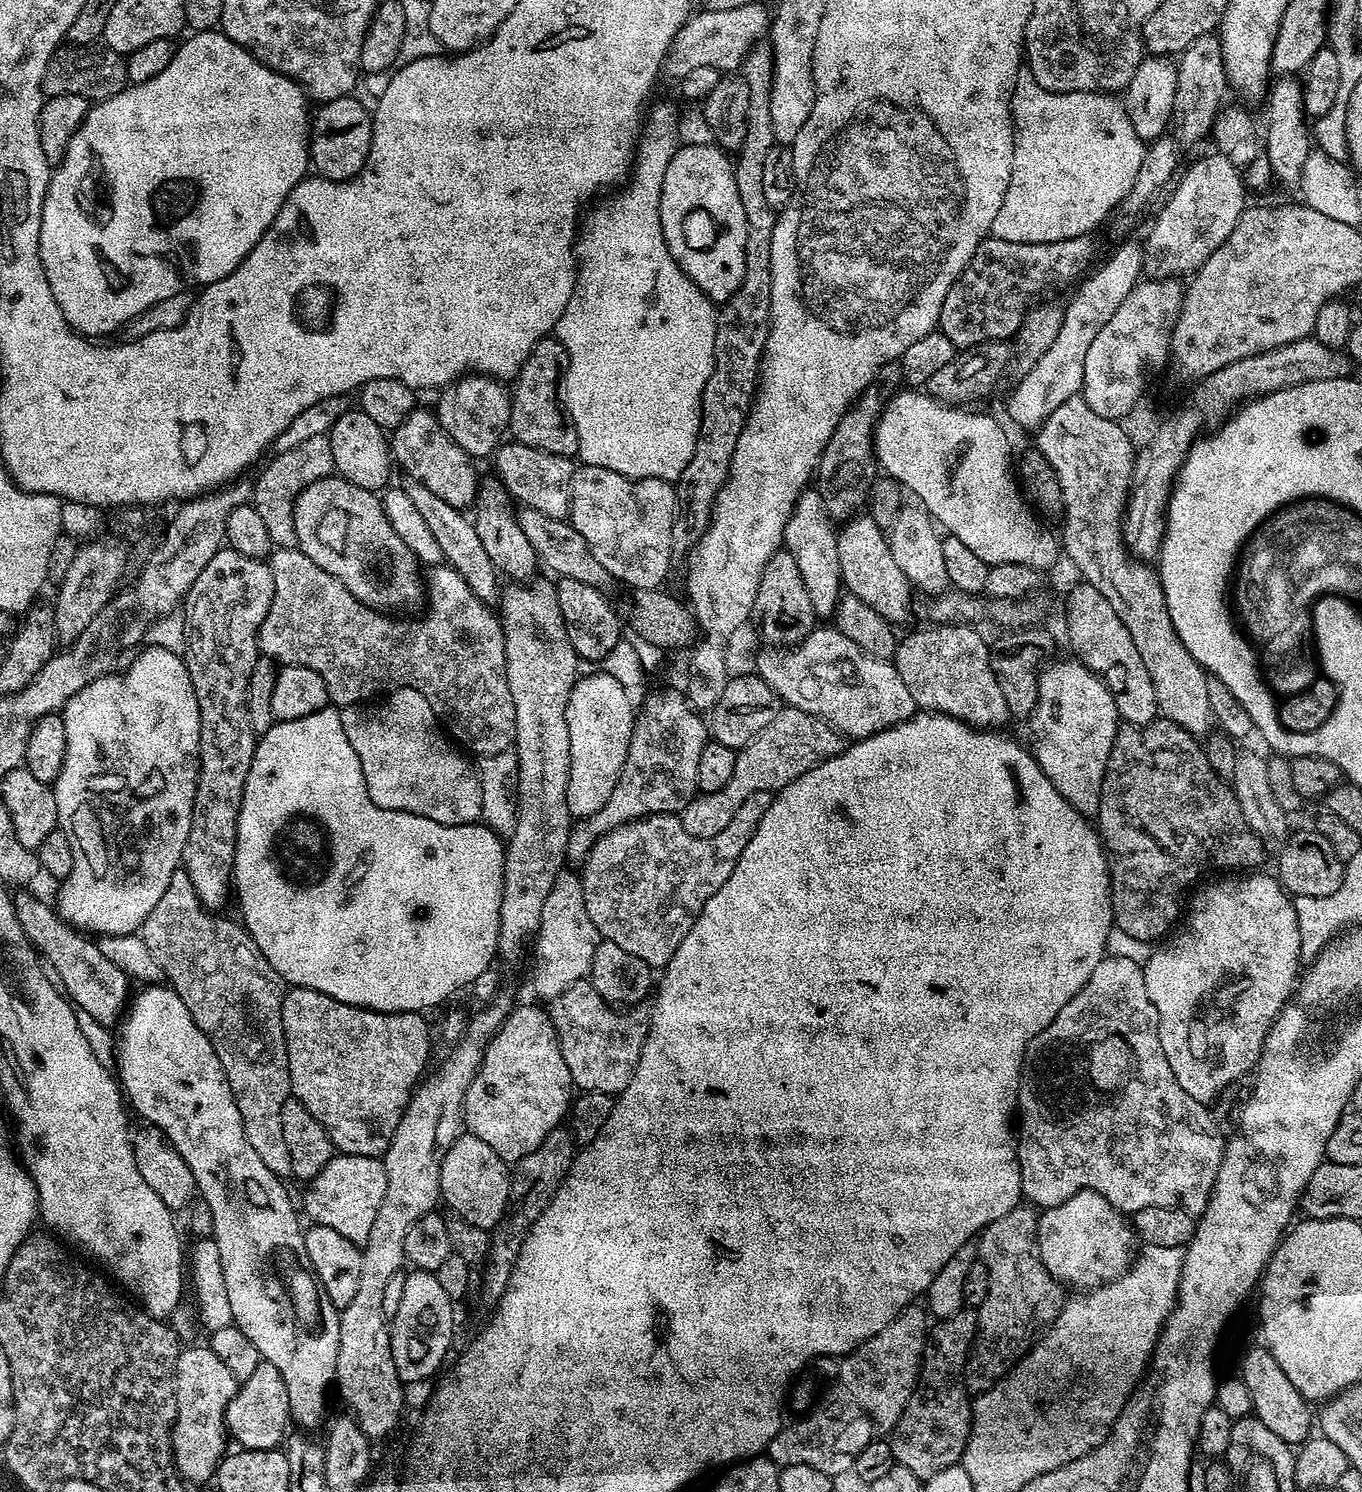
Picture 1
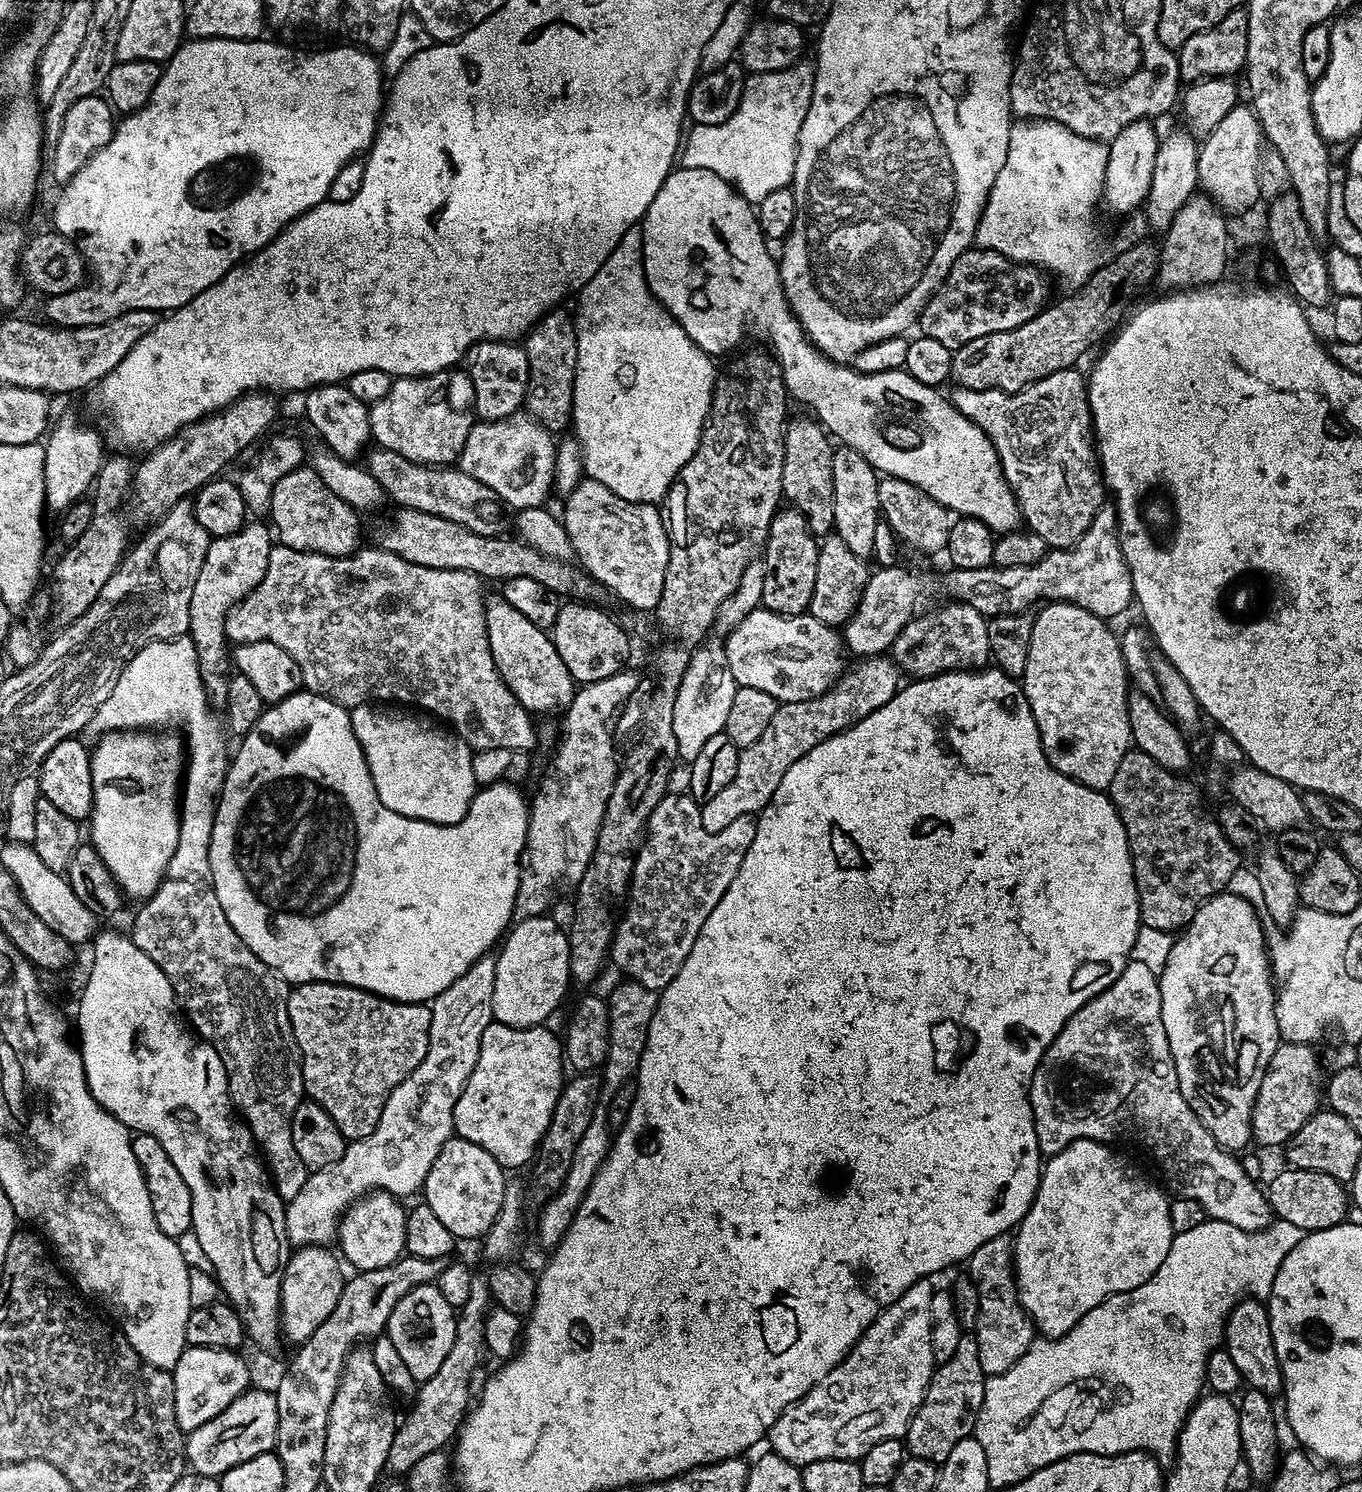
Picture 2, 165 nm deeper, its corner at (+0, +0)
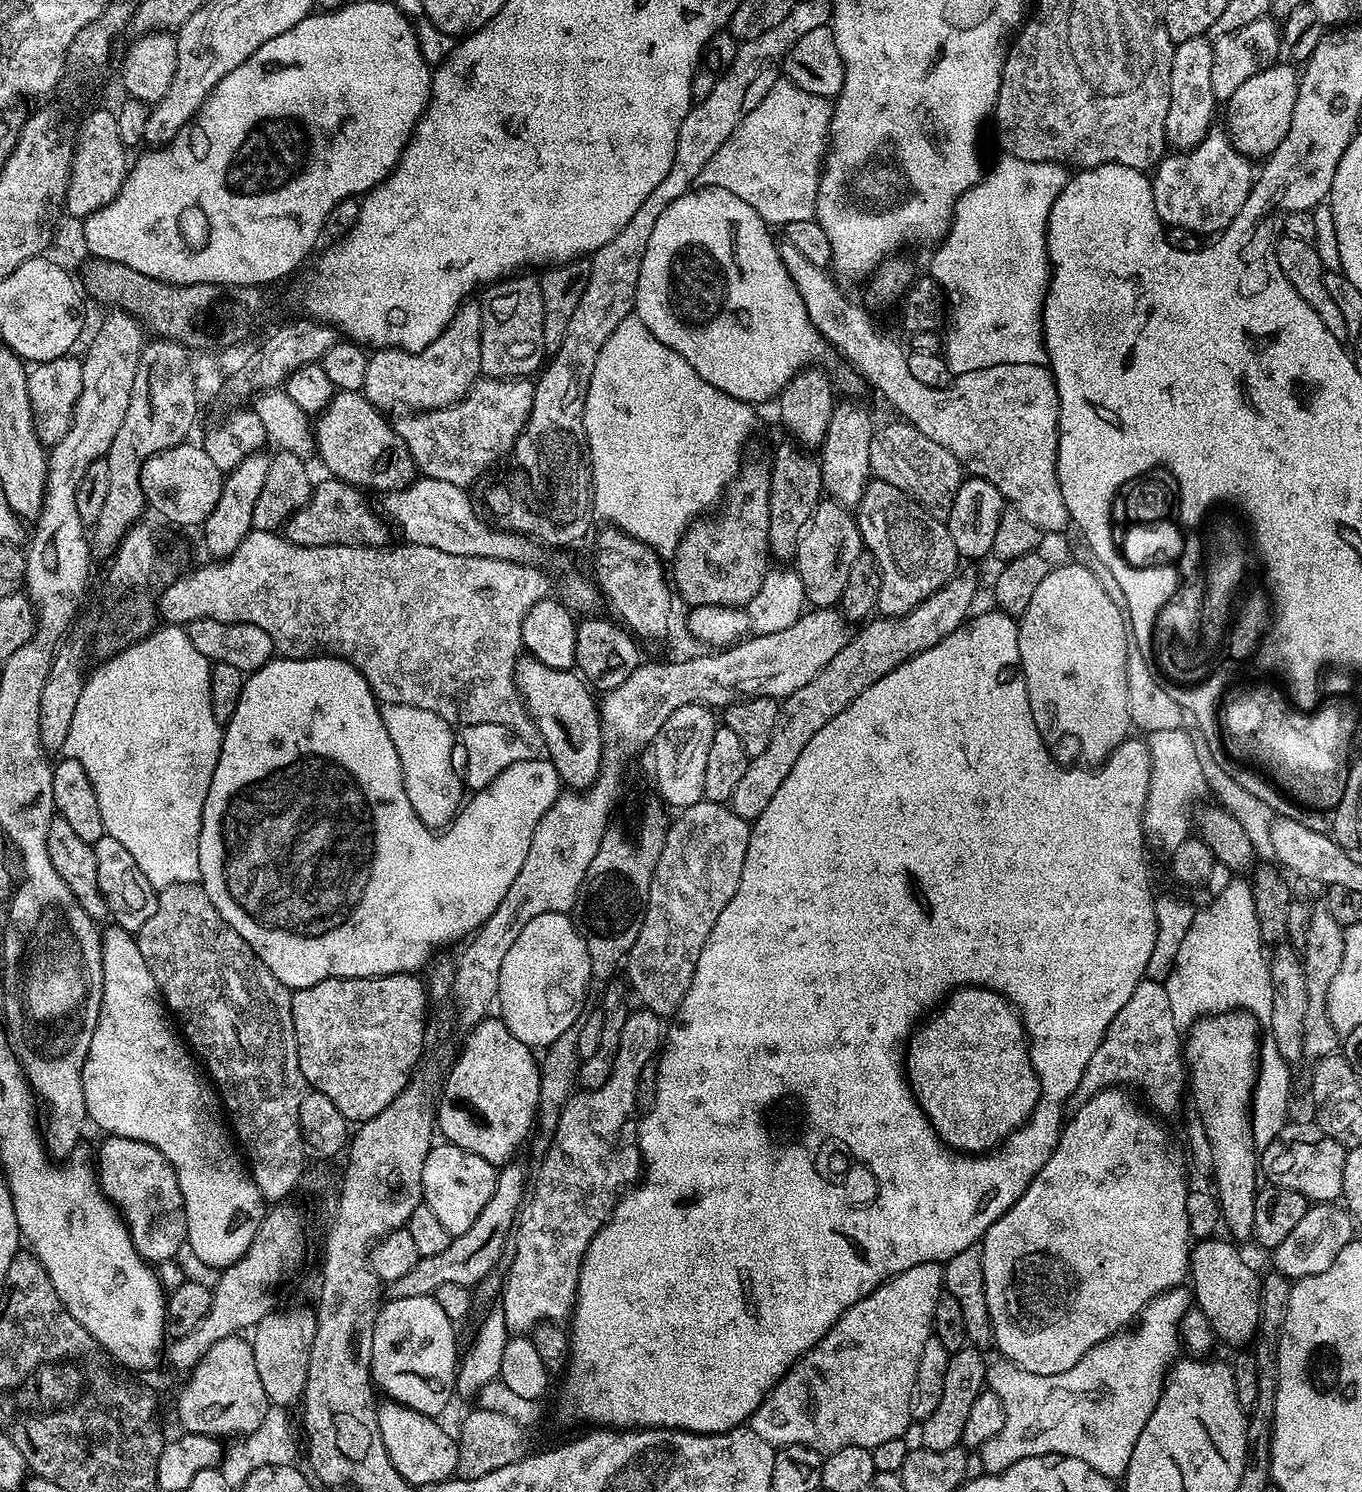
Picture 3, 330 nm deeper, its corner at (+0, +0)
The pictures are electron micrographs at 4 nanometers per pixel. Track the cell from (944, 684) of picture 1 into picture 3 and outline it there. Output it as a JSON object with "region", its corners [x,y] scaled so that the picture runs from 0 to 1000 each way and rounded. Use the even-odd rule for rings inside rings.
{"region":[[[644,320],[638,321],[636,328],[633,331],[631,337],[628,338],[627,341],[627,345],[628,347],[628,352],[631,354],[631,364],[636,368],[637,371],[642,374],[642,377],[645,379],[646,383],[646,395],[645,395],[645,401],[643,401],[643,407],[647,414],[650,413],[664,413],[668,409],[671,409],[671,406],[674,406],[678,403],[683,398],[686,398],[689,395],[692,393],[698,386],[703,383],[702,377],[703,377],[703,373],[702,371],[702,367],[700,366],[700,361],[698,361],[698,355],[695,351],[692,348],[690,349],[685,345],[681,340],[675,337],[673,334],[670,334],[666,330],[658,327],[658,326],[652,325],[651,322],[645,322]]]}

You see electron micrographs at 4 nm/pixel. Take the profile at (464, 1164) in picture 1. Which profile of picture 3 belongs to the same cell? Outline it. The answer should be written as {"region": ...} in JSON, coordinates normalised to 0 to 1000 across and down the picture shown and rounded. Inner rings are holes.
{"region":[[[328,765],[321,766],[313,773],[313,779],[310,782],[310,798],[311,798],[310,806],[316,808],[316,811],[319,811],[319,814],[324,818],[325,822],[330,828],[333,829],[342,827],[342,824],[348,822],[351,814],[354,814],[357,806],[360,806],[363,800],[365,785],[365,781],[357,779],[357,776],[351,776],[351,773],[345,773],[345,771],[339,771]]]}

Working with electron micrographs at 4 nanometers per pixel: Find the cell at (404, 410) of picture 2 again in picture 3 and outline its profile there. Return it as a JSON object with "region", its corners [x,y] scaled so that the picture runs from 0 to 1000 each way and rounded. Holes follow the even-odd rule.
{"region":[[[341,202],[333,210],[329,220],[313,235],[309,236],[297,236],[294,233],[280,233],[274,235],[270,239],[269,245],[269,256],[266,261],[267,265],[274,272],[280,275],[286,275],[290,271],[294,271],[297,275],[314,276],[317,273],[329,273],[336,271],[347,261],[352,249],[352,222],[354,221],[354,210],[349,202]]]}

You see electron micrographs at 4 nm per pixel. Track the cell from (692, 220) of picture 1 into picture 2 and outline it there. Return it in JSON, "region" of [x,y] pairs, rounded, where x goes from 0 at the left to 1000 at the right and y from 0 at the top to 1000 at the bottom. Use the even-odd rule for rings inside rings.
{"region":[[[494,112],[493,116],[489,119],[489,122],[486,122],[486,127],[483,127],[483,130],[480,130],[480,135],[477,135],[477,141],[474,143],[471,148],[471,158],[473,160],[473,186],[480,197],[480,200],[495,212],[498,216],[498,218],[501,218],[501,221],[504,221],[504,224],[507,227],[520,239],[528,240],[531,236],[535,236],[537,233],[541,233],[540,234],[543,234],[544,233],[543,231],[548,225],[556,225],[557,227],[562,228],[565,231],[563,233],[565,234],[566,238],[569,239],[570,242],[573,244],[573,249],[576,249],[576,258],[579,266],[582,269],[584,267],[586,270],[591,271],[593,273],[598,273],[599,275],[599,277],[598,277],[598,281],[601,282],[609,293],[613,294],[615,296],[617,294],[616,297],[619,300],[630,302],[630,304],[633,304],[633,307],[636,307],[636,310],[639,310],[639,312],[642,314],[644,317],[662,320],[665,323],[668,323],[680,331],[683,331],[683,334],[686,334],[686,336],[690,337],[697,343],[705,347],[721,350],[729,358],[744,357],[750,353],[750,347],[746,332],[743,330],[743,326],[739,323],[734,308],[725,292],[716,283],[712,280],[709,280],[700,273],[698,269],[690,263],[692,262],[674,256],[674,253],[671,253],[668,250],[659,247],[653,249],[631,249],[627,246],[615,244],[613,241],[610,241],[609,239],[604,239],[596,231],[596,229],[593,227],[593,225],[589,221],[586,213],[581,210],[581,206],[579,204],[574,192],[574,186],[573,186],[573,178],[568,169],[567,172],[566,168],[564,167],[566,166],[565,162],[561,160],[558,149],[555,147],[554,139],[550,137],[549,133],[544,131],[540,126],[535,125],[530,119],[527,119],[527,117],[521,117],[521,114]]]}

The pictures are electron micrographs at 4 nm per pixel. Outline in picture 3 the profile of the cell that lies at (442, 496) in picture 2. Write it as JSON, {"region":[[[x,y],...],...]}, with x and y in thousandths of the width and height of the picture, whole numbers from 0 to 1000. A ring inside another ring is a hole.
{"region":[[[247,262],[244,269],[238,273],[231,282],[231,305],[235,305],[235,308],[242,314],[246,321],[258,324],[260,327],[269,328],[271,330],[279,330],[284,331],[291,327],[299,327],[303,322],[306,321],[307,314],[301,302],[295,296],[290,286],[282,282],[283,277],[276,273],[267,265],[267,262],[251,263]]]}

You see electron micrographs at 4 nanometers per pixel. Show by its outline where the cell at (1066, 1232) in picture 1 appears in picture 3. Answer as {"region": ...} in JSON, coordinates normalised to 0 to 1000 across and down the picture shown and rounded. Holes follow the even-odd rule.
{"region":[[[814,728],[802,731],[800,734],[802,735],[788,748],[786,746],[786,750],[780,754],[778,765],[765,782],[765,784],[762,784],[761,789],[756,792],[750,803],[747,803],[747,806],[744,806],[744,808],[742,808],[742,811],[739,811],[739,814],[736,814],[736,816],[733,816],[730,822],[727,822],[727,824],[724,824],[719,834],[721,840],[720,848],[722,857],[722,867],[725,882],[728,885],[731,905],[734,905],[732,907],[736,911],[747,914],[750,918],[756,918],[756,921],[770,922],[786,918],[786,916],[791,914],[801,903],[827,891],[847,869],[864,863],[869,859],[866,857],[869,855],[870,857],[873,855],[874,829],[871,819],[871,803],[874,798],[872,794],[874,783],[868,769],[866,773],[866,769],[860,765],[860,760],[851,753],[852,751],[842,742],[836,743],[833,736],[828,732],[830,731],[822,728]]]}

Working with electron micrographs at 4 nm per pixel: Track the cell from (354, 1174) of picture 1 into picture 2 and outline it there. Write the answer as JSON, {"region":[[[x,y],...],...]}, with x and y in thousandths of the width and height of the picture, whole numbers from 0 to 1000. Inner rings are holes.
{"region":[[[272,798],[256,809],[248,821],[248,839],[253,845],[259,847],[261,853],[278,851],[286,849],[297,841],[298,810],[286,799]]]}

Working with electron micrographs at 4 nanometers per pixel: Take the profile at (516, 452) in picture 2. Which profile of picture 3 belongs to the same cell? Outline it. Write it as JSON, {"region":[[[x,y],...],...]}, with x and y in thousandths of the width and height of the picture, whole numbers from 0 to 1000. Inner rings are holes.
{"region":[[[352,253],[336,271],[332,271],[329,273],[317,273],[314,276],[294,277],[297,279],[289,282],[289,286],[298,302],[301,302],[306,314],[314,321],[344,326],[344,324],[348,324],[360,311],[366,310],[369,306],[371,308],[375,304],[379,294],[385,289],[386,283],[389,280],[393,261],[393,257],[388,253],[374,255]]]}

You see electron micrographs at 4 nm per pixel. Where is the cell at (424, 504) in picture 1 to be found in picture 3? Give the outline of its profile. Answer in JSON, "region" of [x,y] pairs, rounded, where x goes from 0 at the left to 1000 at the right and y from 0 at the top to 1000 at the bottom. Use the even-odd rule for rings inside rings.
{"region":[[[388,438],[383,439],[379,443],[379,459],[391,483],[394,485],[394,489],[396,490],[399,503],[402,503],[400,504],[402,509],[410,516],[412,523],[420,529],[434,528],[443,511],[443,493],[441,491],[441,476],[438,467],[435,467],[435,462],[422,450],[413,450],[398,446],[398,444],[391,442]]]}

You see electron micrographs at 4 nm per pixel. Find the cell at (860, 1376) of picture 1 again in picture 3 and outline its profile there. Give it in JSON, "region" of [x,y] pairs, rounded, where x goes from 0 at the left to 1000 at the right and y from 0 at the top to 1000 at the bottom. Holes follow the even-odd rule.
{"region":[[[680,846],[674,849],[668,849],[659,855],[654,855],[649,861],[646,861],[636,870],[633,870],[627,875],[624,875],[615,883],[615,886],[600,899],[597,903],[582,914],[581,918],[573,924],[562,938],[557,942],[557,945],[552,948],[551,956],[557,964],[565,966],[568,969],[585,968],[586,969],[595,969],[598,972],[606,975],[612,972],[618,972],[618,969],[633,969],[641,971],[645,966],[653,966],[662,964],[664,962],[667,954],[670,954],[670,950],[670,934],[673,932],[673,919],[674,918],[674,910],[677,910],[677,902],[680,902],[682,895],[685,895],[684,884],[686,883],[686,875],[689,873],[691,865],[693,863],[693,851],[690,847]]]}

